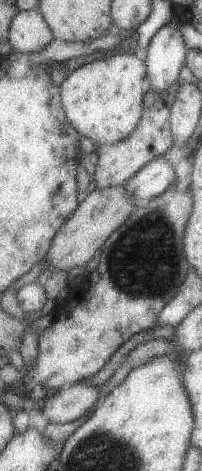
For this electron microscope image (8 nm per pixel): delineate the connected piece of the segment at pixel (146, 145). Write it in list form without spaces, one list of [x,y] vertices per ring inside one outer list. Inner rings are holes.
[[[176,80],[170,87],[162,91],[148,90],[143,97],[143,110],[140,121],[135,130],[123,140],[95,148],[97,152],[97,164],[95,172],[90,179],[96,183],[96,188],[109,188],[110,186],[121,186],[141,167],[158,156],[162,156],[166,150],[173,145],[169,128],[169,111],[173,104],[175,93],[181,85]]]

